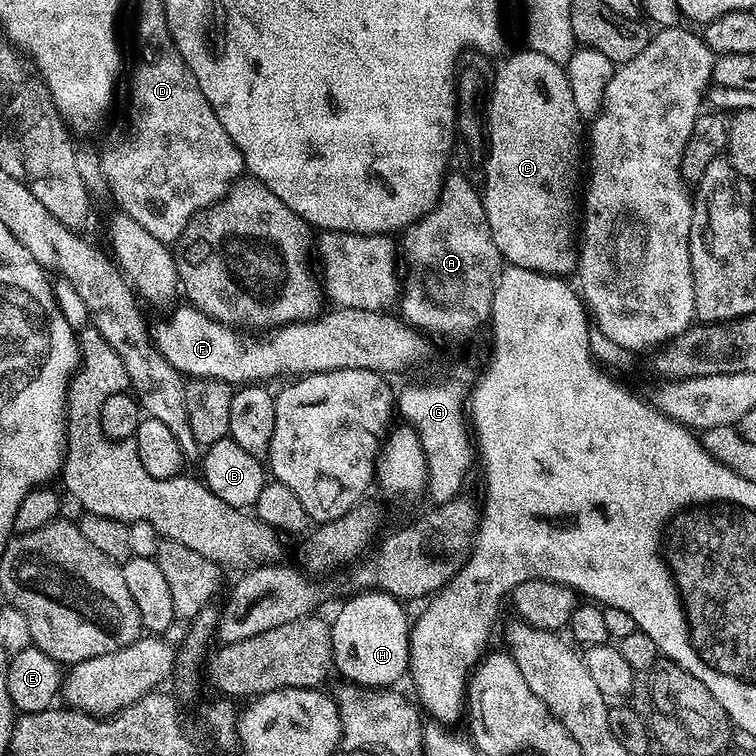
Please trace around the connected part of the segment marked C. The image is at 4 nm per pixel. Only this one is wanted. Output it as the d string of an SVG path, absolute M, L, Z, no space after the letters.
M531 50L516 52L496 72L492 80L492 97L488 100L488 112L486 108L486 157L488 161L484 164L484 188L482 184L482 195L484 197L484 209L490 226L490 234L494 238L494 246L498 246L501 257L511 267L525 268L541 272L547 276L567 277L567 272L575 273L578 268L578 225L582 220L582 200L576 197L576 183L581 183L582 156L580 160L580 135L585 135L586 128L582 123L582 117L578 114L578 106L574 106L574 94L570 94L570 82L567 71L561 65L550 62L546 54L538 54Z

